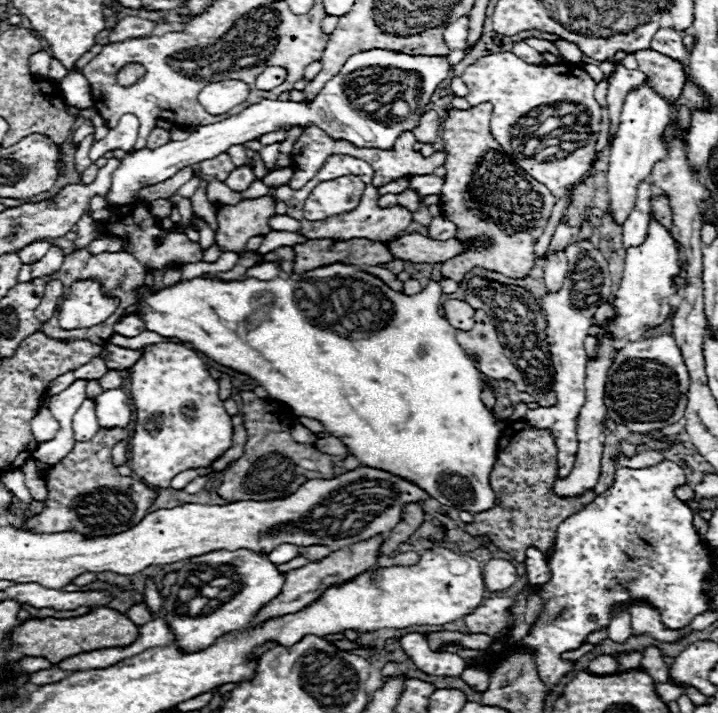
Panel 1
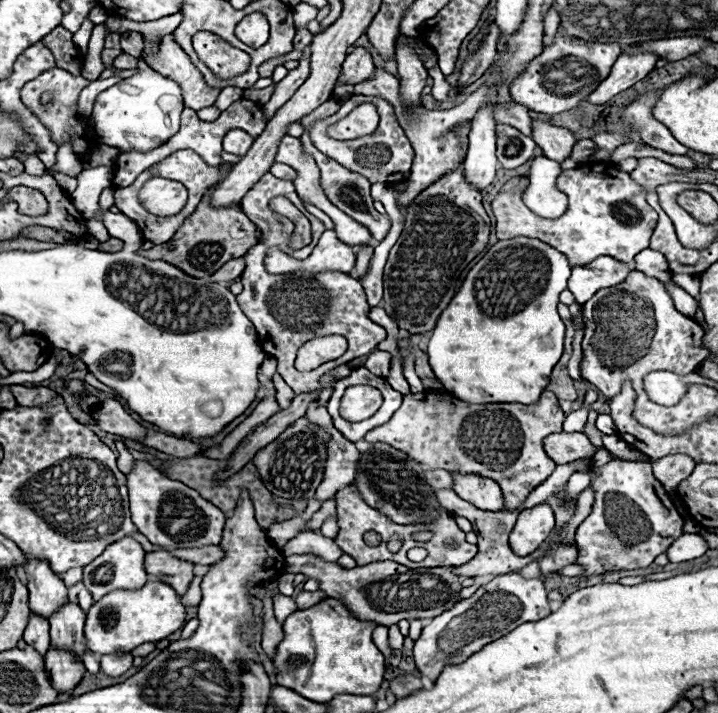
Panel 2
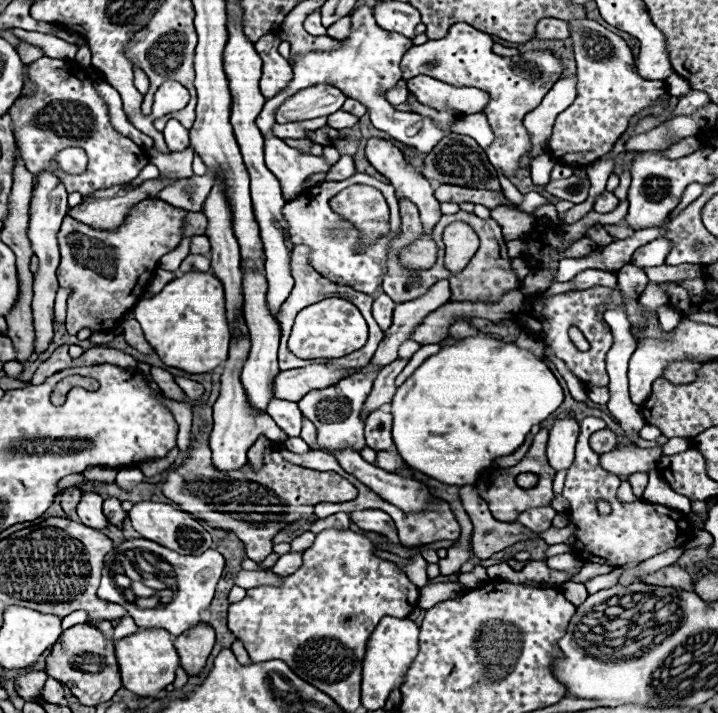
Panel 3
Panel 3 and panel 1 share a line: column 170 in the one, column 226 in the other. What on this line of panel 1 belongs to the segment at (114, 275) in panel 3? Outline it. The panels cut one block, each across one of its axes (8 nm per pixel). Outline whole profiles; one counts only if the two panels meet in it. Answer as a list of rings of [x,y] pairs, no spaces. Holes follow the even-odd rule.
[[[262,196],[256,200],[242,200],[236,206],[218,206],[216,244],[222,252],[242,252],[252,236],[266,236],[270,232],[268,218],[274,216],[274,200]]]

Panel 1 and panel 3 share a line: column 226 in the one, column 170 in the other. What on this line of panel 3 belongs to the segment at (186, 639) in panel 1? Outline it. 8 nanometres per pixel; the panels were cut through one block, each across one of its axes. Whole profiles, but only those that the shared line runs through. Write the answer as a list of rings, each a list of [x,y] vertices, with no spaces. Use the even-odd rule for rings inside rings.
[[[130,538],[130,540],[124,540],[122,544],[116,546],[118,552],[126,552],[126,550],[148,550],[152,554],[156,554],[160,560],[168,562],[172,568],[174,568],[174,574],[176,574],[176,594],[172,598],[172,602],[168,604],[162,604],[158,608],[138,608],[134,604],[126,601],[123,593],[117,587],[113,577],[110,575],[110,568],[113,566],[113,562],[109,561],[105,564],[102,570],[102,577],[97,595],[99,598],[109,601],[111,603],[119,604],[126,608],[126,611],[140,628],[164,628],[168,630],[172,636],[180,636],[184,630],[188,630],[190,626],[194,624],[200,624],[200,612],[204,608],[210,606],[212,598],[214,598],[214,590],[216,590],[216,584],[222,576],[222,566],[224,566],[224,558],[220,552],[216,550],[206,550],[198,556],[182,556],[182,554],[176,554],[152,540],[144,540],[144,538]]]

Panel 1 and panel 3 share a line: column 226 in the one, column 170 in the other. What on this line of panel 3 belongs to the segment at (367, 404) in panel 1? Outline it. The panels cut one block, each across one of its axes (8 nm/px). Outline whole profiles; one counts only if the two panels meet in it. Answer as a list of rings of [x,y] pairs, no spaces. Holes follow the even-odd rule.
[[[186,272],[174,278],[156,296],[140,300],[134,316],[142,324],[148,344],[166,366],[190,374],[206,374],[228,358],[230,330],[224,316],[224,288],[214,274]]]

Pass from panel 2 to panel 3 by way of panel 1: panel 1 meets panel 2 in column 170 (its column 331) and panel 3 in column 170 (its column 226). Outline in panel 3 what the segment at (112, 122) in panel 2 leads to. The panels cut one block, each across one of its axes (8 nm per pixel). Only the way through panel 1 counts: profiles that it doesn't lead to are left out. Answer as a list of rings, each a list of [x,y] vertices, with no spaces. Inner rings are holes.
[[[168,120],[162,134],[172,152],[180,152],[190,146],[189,130],[177,120]]]

